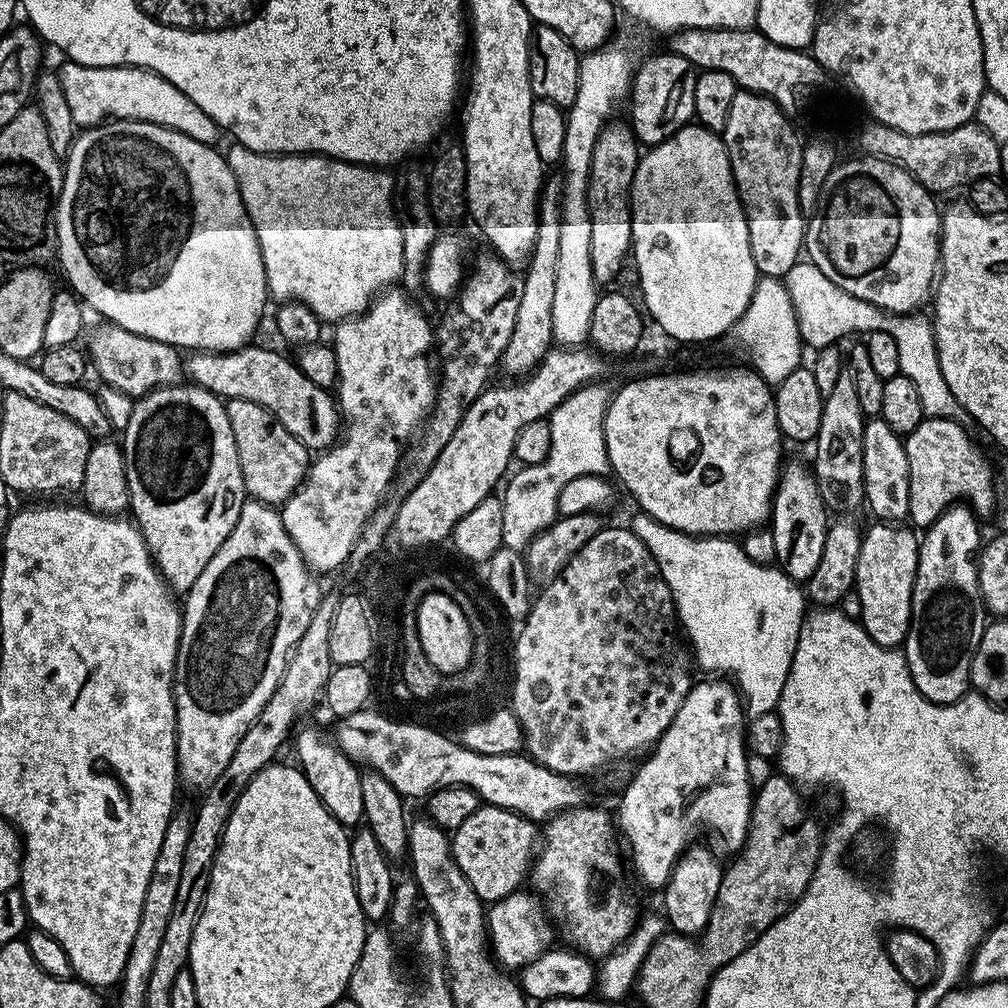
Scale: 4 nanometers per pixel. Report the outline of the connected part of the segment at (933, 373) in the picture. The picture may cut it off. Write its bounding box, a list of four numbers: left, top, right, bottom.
[782,262,966,421]

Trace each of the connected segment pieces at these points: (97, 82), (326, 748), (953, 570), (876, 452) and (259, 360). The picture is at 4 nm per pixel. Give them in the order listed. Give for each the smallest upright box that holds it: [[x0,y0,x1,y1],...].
[[58,62,222,145],[295,727,365,826],[902,506,986,704],[862,418,910,522],[186,347,342,450]]

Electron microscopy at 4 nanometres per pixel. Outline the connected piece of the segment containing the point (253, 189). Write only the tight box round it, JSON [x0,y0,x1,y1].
[226,142,404,322]

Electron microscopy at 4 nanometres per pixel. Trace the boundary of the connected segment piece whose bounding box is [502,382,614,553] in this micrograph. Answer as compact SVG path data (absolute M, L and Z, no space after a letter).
M604 382L587 384L567 396L547 417L550 426L550 454L542 462L521 467L521 472L513 471L512 481L510 476L503 485L503 547L523 553L539 532L557 520L558 494L562 494L562 486L566 486L566 482L583 476L609 475L604 419L614 392L606 385Z

